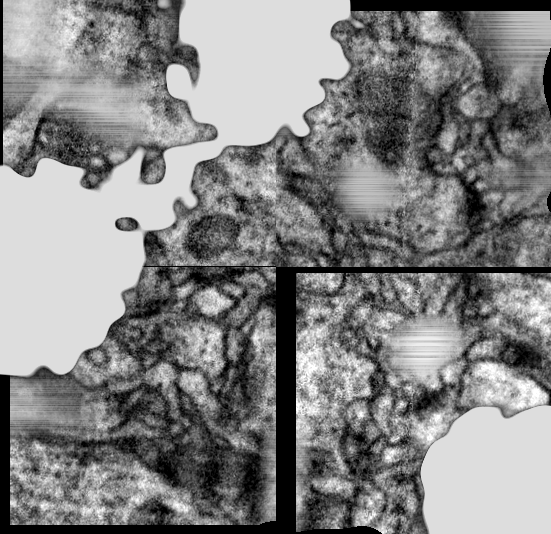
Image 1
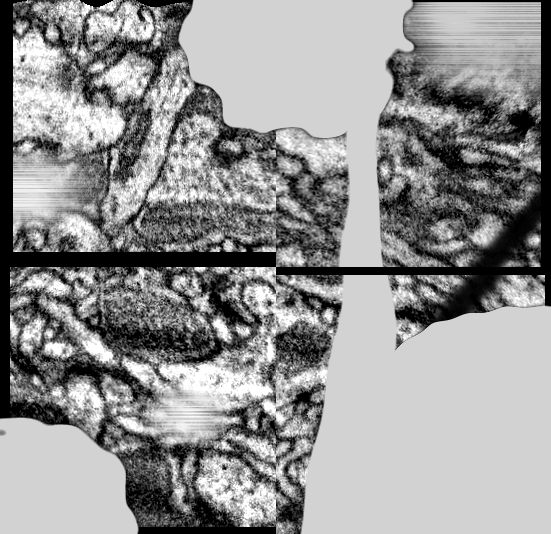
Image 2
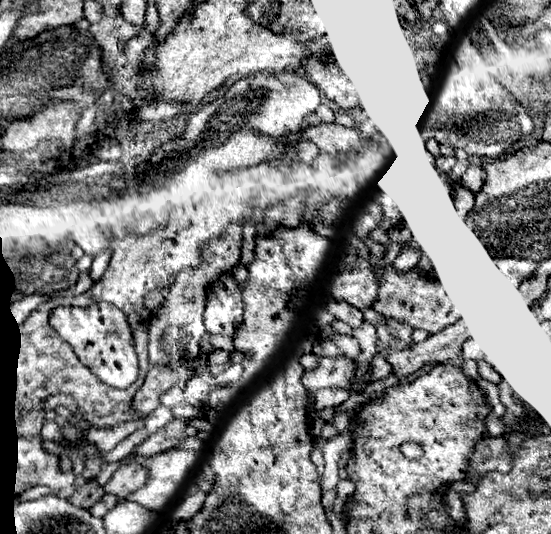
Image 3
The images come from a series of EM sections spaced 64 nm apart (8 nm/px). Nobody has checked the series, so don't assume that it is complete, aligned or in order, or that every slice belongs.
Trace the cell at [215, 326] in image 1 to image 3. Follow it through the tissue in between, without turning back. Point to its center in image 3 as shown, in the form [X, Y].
[334, 373]

